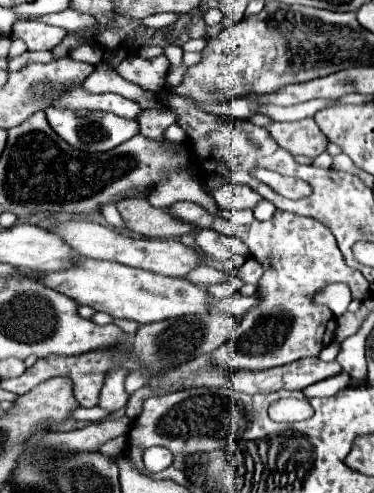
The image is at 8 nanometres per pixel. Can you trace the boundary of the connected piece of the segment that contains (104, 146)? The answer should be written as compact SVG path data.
M50 106L46 108L46 116L48 122L52 126L52 130L66 140L70 146L82 150L82 152L108 152L116 146L120 146L122 142L130 140L134 134L140 132L138 122L136 120L128 120L128 118L120 118L112 112L92 112L92 110L70 110L70 108L56 108Z

